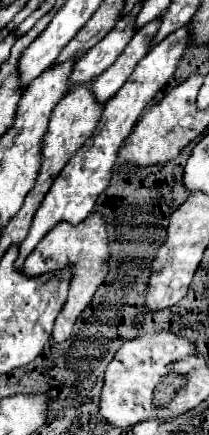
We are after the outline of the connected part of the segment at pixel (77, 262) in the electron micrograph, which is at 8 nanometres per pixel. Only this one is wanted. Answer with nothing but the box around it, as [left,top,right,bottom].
[22,212,108,344]

